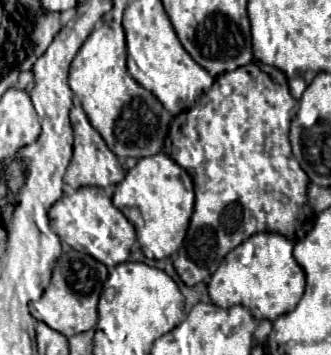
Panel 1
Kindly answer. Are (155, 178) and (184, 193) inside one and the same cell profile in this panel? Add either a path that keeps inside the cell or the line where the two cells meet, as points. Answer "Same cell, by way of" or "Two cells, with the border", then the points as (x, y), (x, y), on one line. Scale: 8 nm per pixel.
Same cell, by way of (170, 187)

